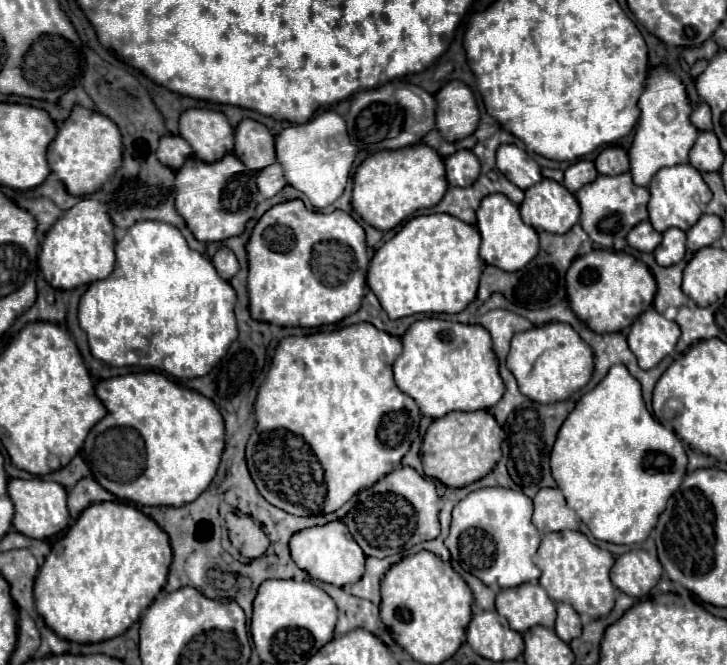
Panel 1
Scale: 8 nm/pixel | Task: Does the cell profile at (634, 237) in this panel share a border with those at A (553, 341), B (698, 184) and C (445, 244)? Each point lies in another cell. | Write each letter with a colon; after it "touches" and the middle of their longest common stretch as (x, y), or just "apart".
A: apart
B: touches (654, 227)
C: apart

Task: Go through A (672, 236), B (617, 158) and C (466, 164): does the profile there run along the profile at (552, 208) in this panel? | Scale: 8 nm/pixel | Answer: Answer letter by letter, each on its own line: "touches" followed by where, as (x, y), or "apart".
A: apart
B: apart
C: apart

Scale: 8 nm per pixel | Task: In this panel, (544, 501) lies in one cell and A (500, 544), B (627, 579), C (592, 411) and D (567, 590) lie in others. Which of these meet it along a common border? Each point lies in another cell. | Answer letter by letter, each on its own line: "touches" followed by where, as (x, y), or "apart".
A: touches (531, 518)
B: apart
C: touches (567, 503)
D: touches (560, 531)

